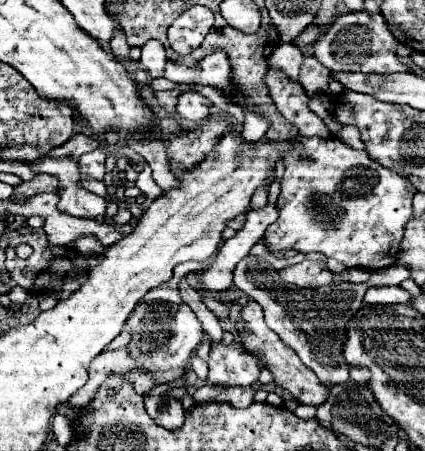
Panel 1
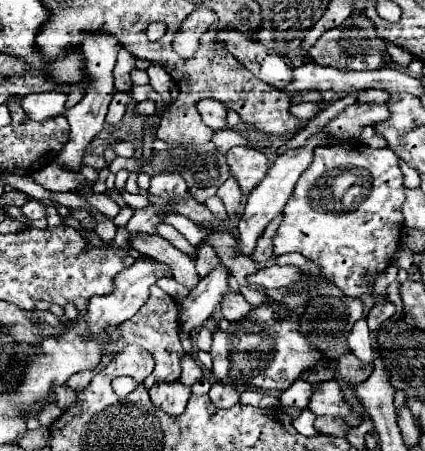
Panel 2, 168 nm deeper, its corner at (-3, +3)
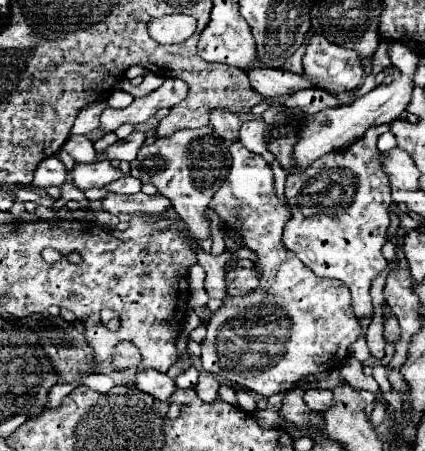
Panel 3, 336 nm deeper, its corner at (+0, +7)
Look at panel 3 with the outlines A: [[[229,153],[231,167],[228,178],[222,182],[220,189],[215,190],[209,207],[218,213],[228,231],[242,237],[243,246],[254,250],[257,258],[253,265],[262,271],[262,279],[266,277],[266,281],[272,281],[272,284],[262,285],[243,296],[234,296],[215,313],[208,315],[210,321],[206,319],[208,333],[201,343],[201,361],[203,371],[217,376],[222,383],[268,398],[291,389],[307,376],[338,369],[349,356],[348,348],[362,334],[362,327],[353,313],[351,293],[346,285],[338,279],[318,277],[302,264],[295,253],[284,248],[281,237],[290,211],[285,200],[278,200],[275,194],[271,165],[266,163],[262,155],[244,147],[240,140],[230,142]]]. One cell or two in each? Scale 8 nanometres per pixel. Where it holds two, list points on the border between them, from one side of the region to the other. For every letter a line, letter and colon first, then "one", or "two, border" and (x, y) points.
A: one

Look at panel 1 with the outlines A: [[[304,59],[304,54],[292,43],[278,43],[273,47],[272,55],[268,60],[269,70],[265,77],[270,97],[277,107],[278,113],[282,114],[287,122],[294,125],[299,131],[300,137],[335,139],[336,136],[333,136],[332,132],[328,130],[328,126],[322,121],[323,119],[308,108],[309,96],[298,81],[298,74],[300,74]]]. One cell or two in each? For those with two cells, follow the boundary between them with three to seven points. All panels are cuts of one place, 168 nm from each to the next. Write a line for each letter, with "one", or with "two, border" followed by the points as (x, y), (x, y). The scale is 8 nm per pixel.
A: two, border (269, 69), (277, 70), (285, 78), (298, 83)

